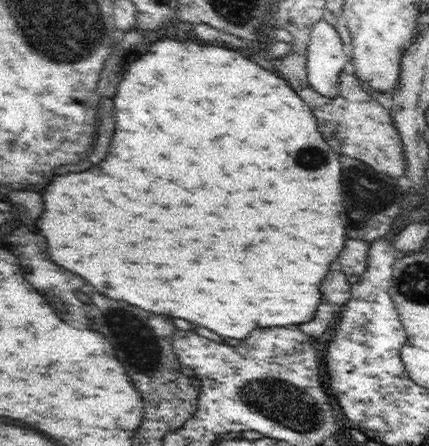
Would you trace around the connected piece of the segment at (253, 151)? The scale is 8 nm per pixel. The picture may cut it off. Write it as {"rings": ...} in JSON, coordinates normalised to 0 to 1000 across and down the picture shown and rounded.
{"rings":[[[387,87],[364,92],[326,132],[303,146],[284,173],[266,231],[270,298],[247,357],[191,388],[131,392],[93,433],[103,446],[103,478],[89,496],[89,509],[112,536],[117,581],[140,599],[191,617],[256,670],[294,675],[336,697],[438,715],[503,742],[517,756],[550,756],[564,765],[601,733],[667,733],[732,715],[737,688],[751,670],[746,635],[769,608],[769,590],[802,558],[807,540],[807,518],[788,482],[788,464],[797,464],[797,383],[790,345],[760,325],[751,298],[741,294],[730,249],[671,195],[671,186],[601,141],[573,132],[555,114]]]}

